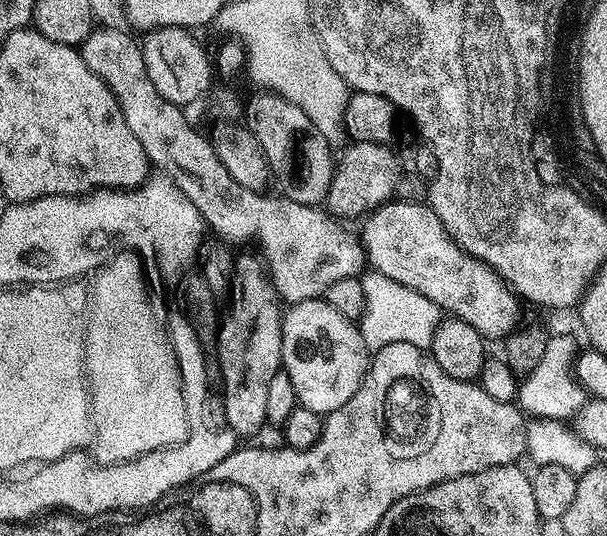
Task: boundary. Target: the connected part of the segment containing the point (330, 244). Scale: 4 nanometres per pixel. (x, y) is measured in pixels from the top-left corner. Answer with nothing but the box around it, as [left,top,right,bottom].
[82,25,367,304]

